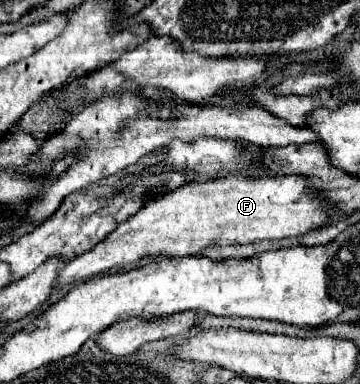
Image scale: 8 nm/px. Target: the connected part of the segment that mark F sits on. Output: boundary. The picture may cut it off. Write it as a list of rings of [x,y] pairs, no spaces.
[[[227,175],[219,181],[187,185],[165,197],[155,197],[139,213],[129,217],[129,221],[113,229],[105,241],[89,249],[89,253],[67,261],[55,279],[53,291],[99,273],[125,271],[143,257],[195,257],[211,245],[245,245],[261,239],[297,237],[319,229],[329,219],[329,209],[333,209],[331,203],[311,195],[305,177],[249,179]]]

